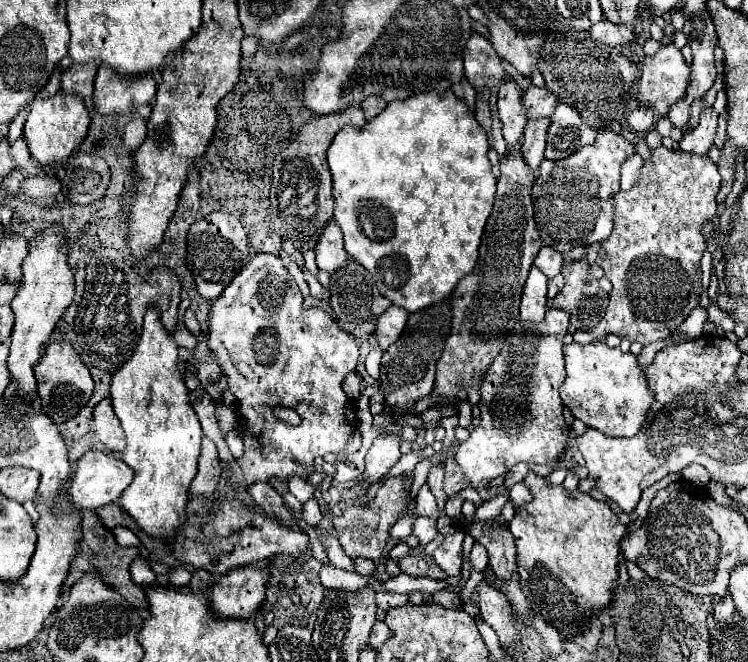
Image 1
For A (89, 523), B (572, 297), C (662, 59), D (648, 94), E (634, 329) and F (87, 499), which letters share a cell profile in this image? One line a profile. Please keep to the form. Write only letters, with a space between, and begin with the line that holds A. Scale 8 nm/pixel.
A
B
C D
E
F

